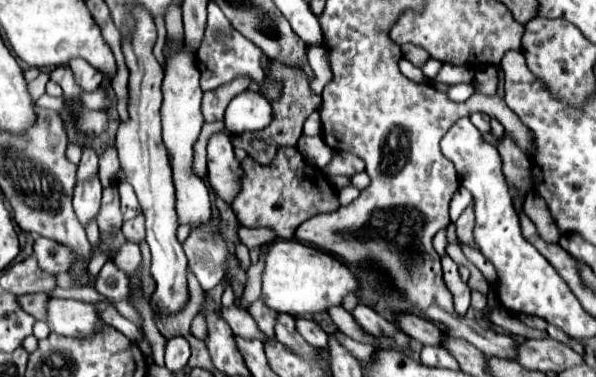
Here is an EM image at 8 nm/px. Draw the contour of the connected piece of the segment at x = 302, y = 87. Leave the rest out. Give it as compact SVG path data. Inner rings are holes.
M272 62L272 76L278 78L278 80L282 80L282 84L284 84L282 96L272 104L272 108L274 108L274 122L268 128L260 130L260 132L244 132L244 134L238 134L238 136L232 136L232 144L236 148L244 148L248 152L248 156L252 156L260 164L272 162L278 146L296 146L298 138L302 136L302 124L304 124L304 120L308 118L308 114L312 114L314 110L318 110L320 104L322 104L322 98L310 90L308 80L304 78L302 70L294 70L294 68L288 70L284 64ZM258 138L266 142L266 150L256 150L252 146L252 140L258 140Z

